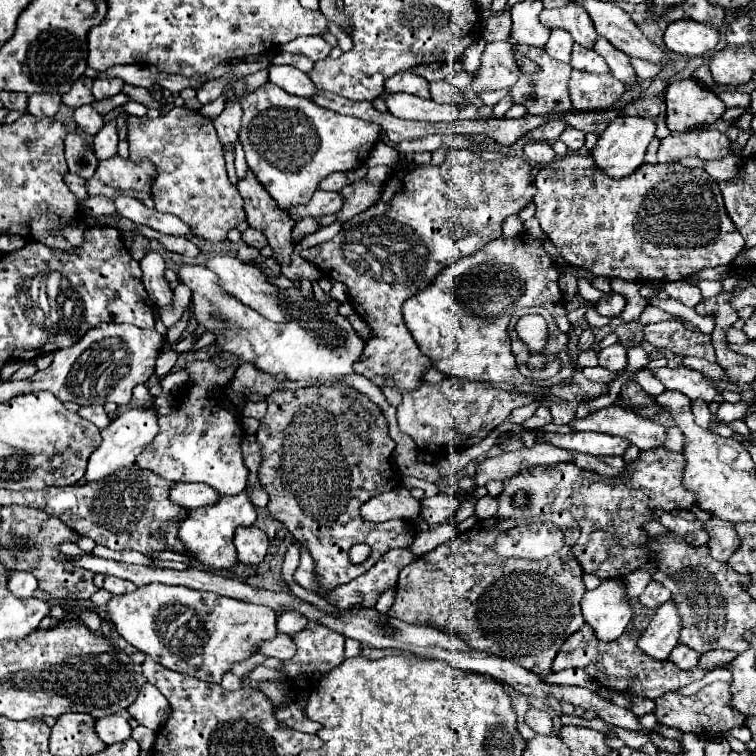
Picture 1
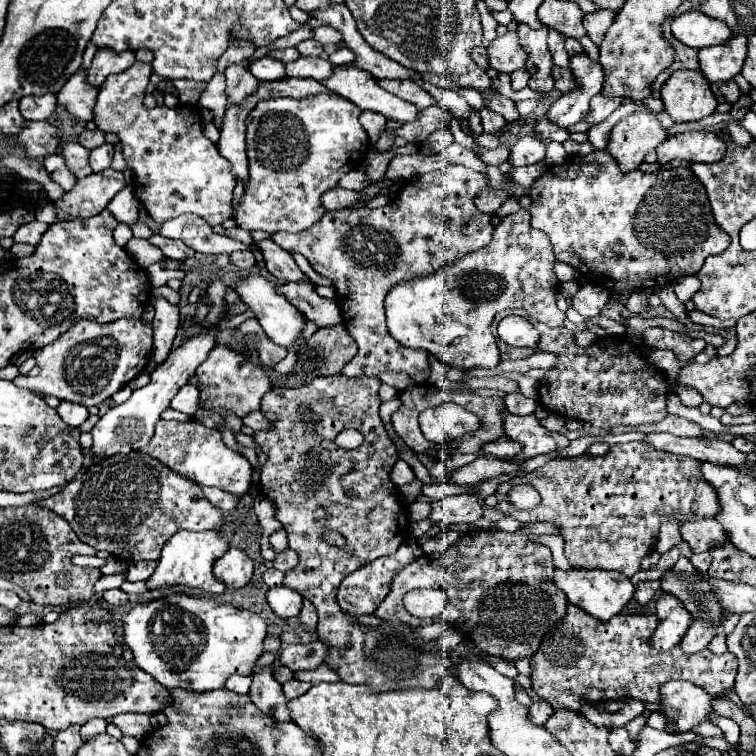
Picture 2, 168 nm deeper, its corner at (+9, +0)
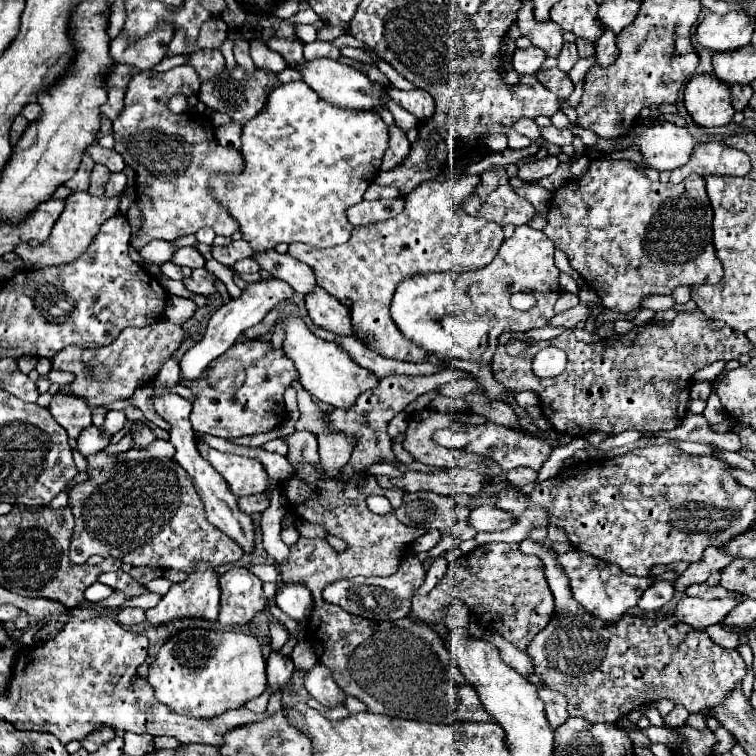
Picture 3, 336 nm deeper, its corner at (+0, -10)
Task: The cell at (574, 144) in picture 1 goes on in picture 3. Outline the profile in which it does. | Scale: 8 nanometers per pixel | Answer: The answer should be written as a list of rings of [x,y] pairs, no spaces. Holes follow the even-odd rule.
[[[547,126],[541,130],[541,136],[545,138],[545,141],[551,142],[551,144],[559,144],[559,146],[565,146],[565,144],[571,144],[573,142],[573,132],[567,130],[567,128],[557,128],[557,126]]]

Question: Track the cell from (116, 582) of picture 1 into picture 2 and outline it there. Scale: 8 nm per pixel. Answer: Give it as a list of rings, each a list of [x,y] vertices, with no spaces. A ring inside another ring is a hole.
[[[116,588],[116,590],[106,590],[106,592],[102,594],[102,598],[104,598],[108,604],[114,604],[114,606],[122,606],[122,604],[128,604],[128,602],[130,602],[130,596],[128,596],[124,590],[120,590],[120,588]]]

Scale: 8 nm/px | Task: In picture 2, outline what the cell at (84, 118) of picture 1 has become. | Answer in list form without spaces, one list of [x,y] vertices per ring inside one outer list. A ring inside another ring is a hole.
[[[84,130],[82,134],[80,134],[80,138],[78,138],[78,142],[84,146],[84,148],[88,148],[88,150],[92,150],[92,148],[98,148],[100,144],[104,144],[106,140],[104,140],[104,132],[100,132],[100,130]]]

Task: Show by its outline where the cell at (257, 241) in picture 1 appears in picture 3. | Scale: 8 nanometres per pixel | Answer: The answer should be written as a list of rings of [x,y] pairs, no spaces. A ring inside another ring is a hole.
[[[235,240],[227,246],[213,246],[213,258],[225,266],[233,266],[241,258],[249,258],[253,254],[249,242],[245,240]]]

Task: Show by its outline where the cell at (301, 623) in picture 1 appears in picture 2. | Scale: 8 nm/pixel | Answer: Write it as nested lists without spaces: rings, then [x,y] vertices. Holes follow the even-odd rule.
[[[276,586],[268,590],[268,604],[276,616],[292,618],[298,616],[302,610],[302,596],[292,588]]]

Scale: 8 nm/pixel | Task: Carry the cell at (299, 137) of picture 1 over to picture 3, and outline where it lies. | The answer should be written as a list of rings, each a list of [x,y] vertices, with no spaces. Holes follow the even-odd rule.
[[[293,82],[279,86],[269,94],[265,110],[243,126],[241,140],[245,160],[243,172],[231,180],[213,176],[211,188],[229,214],[239,222],[243,240],[251,244],[253,252],[263,252],[271,250],[279,242],[303,242],[315,248],[329,248],[347,242],[353,224],[345,218],[345,208],[361,202],[369,182],[379,174],[389,132],[379,114],[357,114],[331,106],[305,82]]]

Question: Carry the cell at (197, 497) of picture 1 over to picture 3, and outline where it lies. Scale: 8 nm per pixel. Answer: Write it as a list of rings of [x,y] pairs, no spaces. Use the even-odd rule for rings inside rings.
[[[263,494],[239,498],[239,508],[241,508],[245,514],[261,514],[267,506],[269,506],[269,500],[267,500]]]

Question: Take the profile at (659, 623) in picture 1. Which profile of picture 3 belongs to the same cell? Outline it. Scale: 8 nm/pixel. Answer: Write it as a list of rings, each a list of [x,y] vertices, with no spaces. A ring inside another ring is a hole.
[[[741,596],[719,600],[681,598],[675,608],[675,618],[683,624],[689,624],[693,630],[705,630],[723,622],[723,618],[737,606],[737,602],[741,602]]]

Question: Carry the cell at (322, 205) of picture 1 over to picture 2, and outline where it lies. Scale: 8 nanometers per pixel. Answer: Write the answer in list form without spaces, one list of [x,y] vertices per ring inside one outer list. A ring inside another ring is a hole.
[[[332,188],[322,196],[322,204],[326,210],[342,210],[342,208],[352,208],[362,200],[360,192],[354,190],[344,190],[344,188]]]

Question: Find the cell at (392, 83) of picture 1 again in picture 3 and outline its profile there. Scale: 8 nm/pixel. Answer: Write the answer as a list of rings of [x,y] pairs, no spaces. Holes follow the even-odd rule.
[[[389,88],[387,94],[391,96],[393,102],[397,102],[401,108],[411,112],[419,120],[427,120],[435,112],[433,98],[425,90],[409,90],[409,92],[405,92],[405,90],[397,90],[397,88]]]

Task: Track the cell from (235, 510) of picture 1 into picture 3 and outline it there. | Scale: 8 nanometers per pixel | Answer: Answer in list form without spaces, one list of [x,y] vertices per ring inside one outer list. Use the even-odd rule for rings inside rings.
[[[193,562],[195,570],[187,574],[187,580],[175,582],[169,592],[159,600],[155,608],[147,610],[147,620],[155,626],[171,622],[175,618],[185,618],[185,616],[199,616],[207,620],[215,620],[219,616],[219,602],[221,602],[221,590],[219,590],[219,574],[213,570],[211,564],[207,562]]]

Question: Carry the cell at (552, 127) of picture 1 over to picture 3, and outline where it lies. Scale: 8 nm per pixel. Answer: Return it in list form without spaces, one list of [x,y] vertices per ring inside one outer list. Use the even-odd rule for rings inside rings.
[[[605,30],[605,34],[595,42],[595,66],[607,68],[617,60],[617,46],[615,46],[615,34]]]

